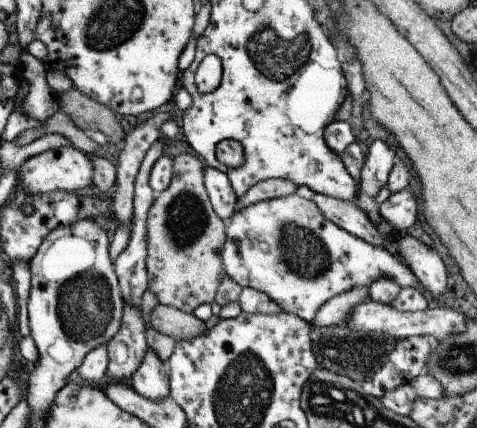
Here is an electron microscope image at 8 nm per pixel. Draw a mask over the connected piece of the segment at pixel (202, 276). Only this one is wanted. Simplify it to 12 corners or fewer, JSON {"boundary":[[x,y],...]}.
{"boundary":[[173,157],[147,215],[148,289],[192,314],[226,276],[204,163]]}

